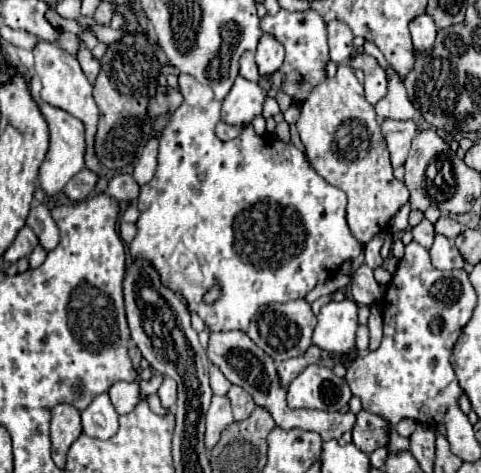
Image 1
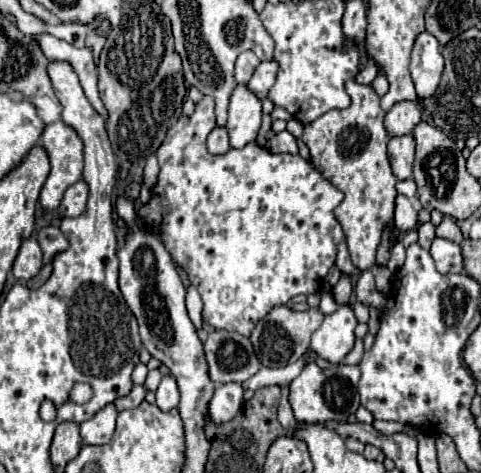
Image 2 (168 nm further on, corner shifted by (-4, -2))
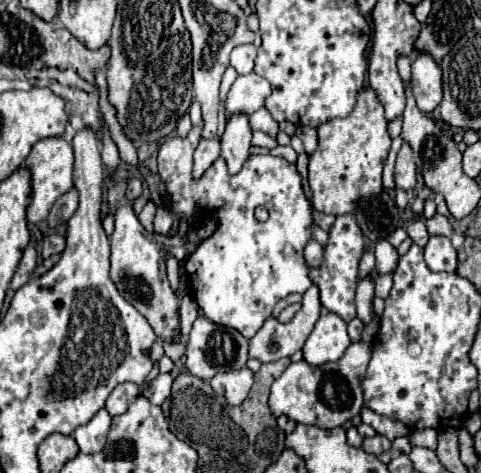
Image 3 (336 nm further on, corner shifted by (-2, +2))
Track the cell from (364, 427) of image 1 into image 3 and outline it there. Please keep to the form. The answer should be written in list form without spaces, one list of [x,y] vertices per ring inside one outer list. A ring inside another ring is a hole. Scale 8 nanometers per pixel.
[[[376,434],[372,438],[364,438],[362,450],[368,454],[374,454],[374,456],[380,456],[382,452],[390,450],[390,440],[386,436],[380,436],[380,434]]]

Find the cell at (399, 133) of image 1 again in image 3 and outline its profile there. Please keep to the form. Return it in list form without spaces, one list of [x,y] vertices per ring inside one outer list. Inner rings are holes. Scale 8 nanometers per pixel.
[[[408,142],[402,144],[396,158],[396,186],[402,190],[410,190],[416,184],[416,164],[412,160],[412,148]]]

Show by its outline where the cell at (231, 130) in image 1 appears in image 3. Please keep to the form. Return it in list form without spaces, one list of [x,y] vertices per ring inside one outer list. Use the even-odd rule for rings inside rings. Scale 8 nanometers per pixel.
[[[202,138],[196,152],[194,152],[194,176],[200,178],[204,174],[204,170],[220,156],[220,140],[206,140]]]

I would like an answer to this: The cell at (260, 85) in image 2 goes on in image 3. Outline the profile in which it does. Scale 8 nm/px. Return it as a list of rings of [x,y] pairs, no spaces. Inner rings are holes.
[[[256,72],[238,76],[226,96],[226,114],[244,112],[252,114],[264,106],[264,100],[270,92],[268,80],[258,76]]]

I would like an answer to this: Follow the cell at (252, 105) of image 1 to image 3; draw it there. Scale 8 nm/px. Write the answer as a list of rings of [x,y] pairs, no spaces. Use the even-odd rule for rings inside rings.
[[[234,112],[226,120],[226,130],[224,130],[224,142],[222,142],[222,158],[228,164],[228,172],[236,174],[244,160],[248,158],[252,142],[252,128],[250,128],[250,118],[244,112]]]

